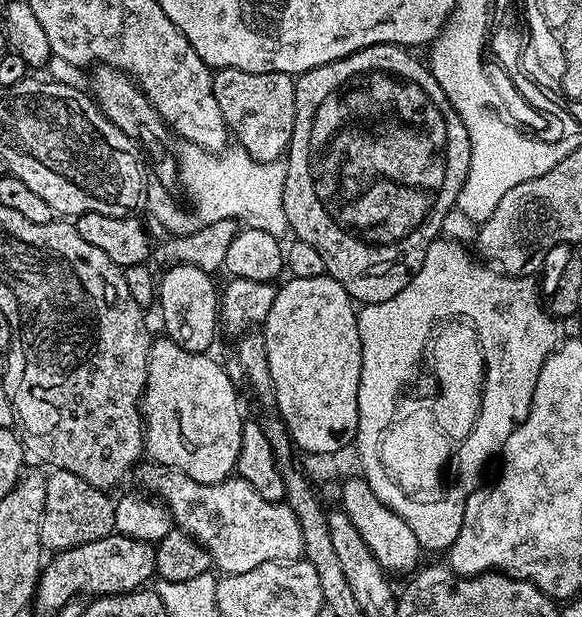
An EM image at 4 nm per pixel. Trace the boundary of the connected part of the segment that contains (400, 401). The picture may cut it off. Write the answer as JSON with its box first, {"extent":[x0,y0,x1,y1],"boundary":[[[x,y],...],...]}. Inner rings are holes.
{"extent":[353,236,564,551],"boundary":[[[440,236],[429,244],[425,252],[425,260],[421,268],[411,278],[406,290],[411,290],[411,306],[403,306],[403,294],[397,292],[384,302],[373,302],[375,310],[363,306],[358,311],[359,331],[361,332],[361,384],[357,392],[357,408],[359,423],[357,436],[353,443],[359,449],[359,462],[363,465],[362,477],[366,478],[369,488],[377,492],[377,500],[389,507],[397,516],[413,528],[413,536],[417,536],[420,547],[427,550],[450,551],[453,540],[457,540],[457,532],[461,532],[461,520],[465,516],[465,504],[473,491],[480,489],[479,477],[491,457],[498,455],[503,449],[505,440],[529,416],[533,388],[537,388],[537,376],[545,364],[545,360],[564,341],[562,321],[556,320],[537,300],[537,290],[530,277],[513,277],[490,265],[479,261],[462,241]],[[451,247],[458,254],[451,254]]]}

